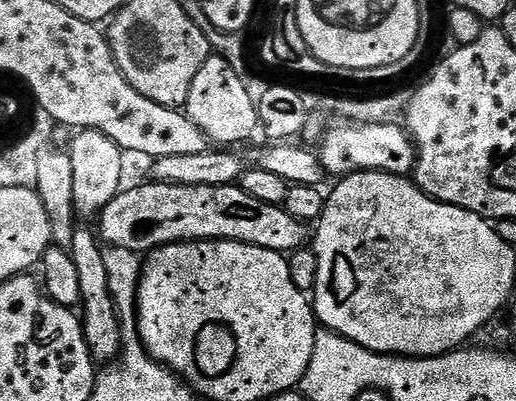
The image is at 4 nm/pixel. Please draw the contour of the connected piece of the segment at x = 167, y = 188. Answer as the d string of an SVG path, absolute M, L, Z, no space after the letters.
M147 183L140 184L137 188L125 187L104 207L98 217L98 223L100 223L98 236L105 245L147 254L167 244L182 244L185 240L233 240L262 246L266 250L291 254L309 243L309 225L294 218L281 205L262 202L261 199L254 198L253 194L247 193L244 188L236 184L186 186L185 184Z

